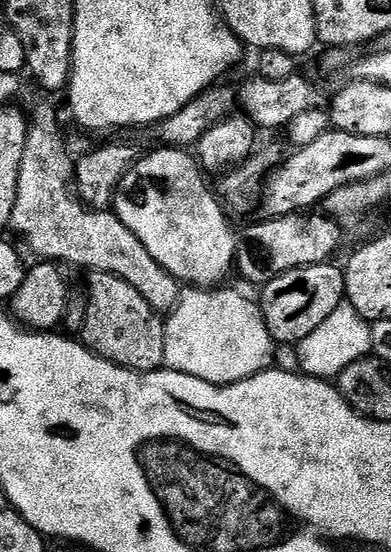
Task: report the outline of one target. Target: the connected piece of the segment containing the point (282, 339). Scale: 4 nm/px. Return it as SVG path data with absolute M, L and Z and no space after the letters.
M335 263L315 264L302 266L298 270L290 270L278 278L263 285L258 303L266 326L270 330L273 341L277 345L289 344L295 346L307 338L313 330L323 322L333 310L338 310L340 304L345 303L344 270Z

